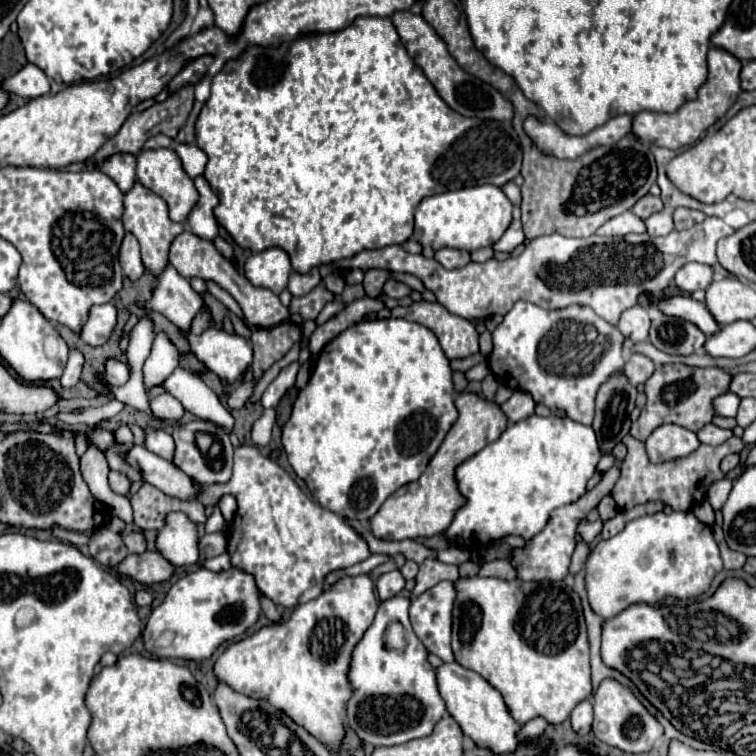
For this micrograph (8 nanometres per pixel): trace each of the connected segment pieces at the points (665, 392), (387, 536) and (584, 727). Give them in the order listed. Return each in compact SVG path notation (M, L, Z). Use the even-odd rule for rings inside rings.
M663 364L657 366L653 376L645 382L647 404L641 416L631 426L631 436L645 442L649 434L663 424L679 424L687 430L701 430L713 420L713 398L729 390L731 376L719 368L691 368L685 364Z
M459 394L455 398L455 408L459 412L459 418L447 432L443 444L435 452L435 456L429 460L423 476L415 482L405 484L395 494L391 494L385 504L379 508L379 512L369 518L369 528L375 538L381 540L407 540L407 538L427 538L441 534L445 528L449 528L449 522L453 520L453 514L457 512L457 506L465 504L465 498L461 498L457 490L455 480L455 468L483 450L489 442L497 440L501 432L507 428L507 418L501 412L501 408L495 402L483 400L475 394Z
M589 700L579 702L571 712L571 724L577 734L587 734L593 724L593 706Z

